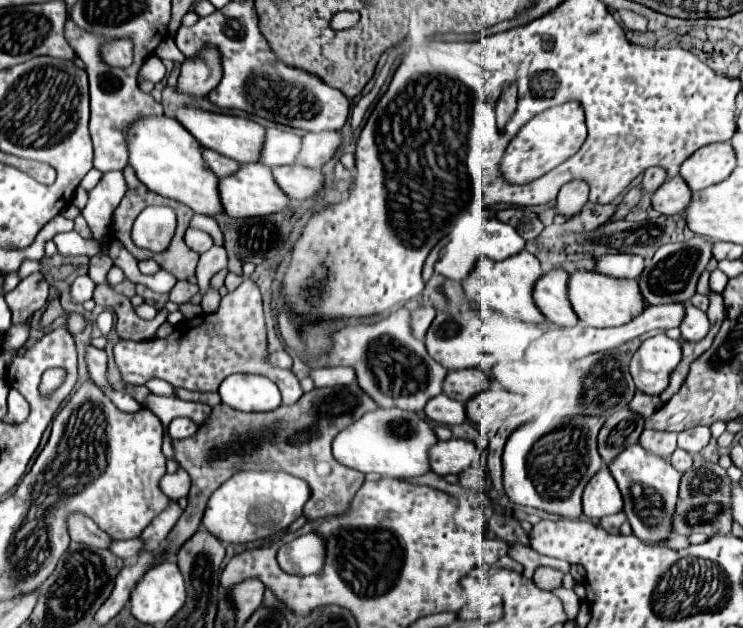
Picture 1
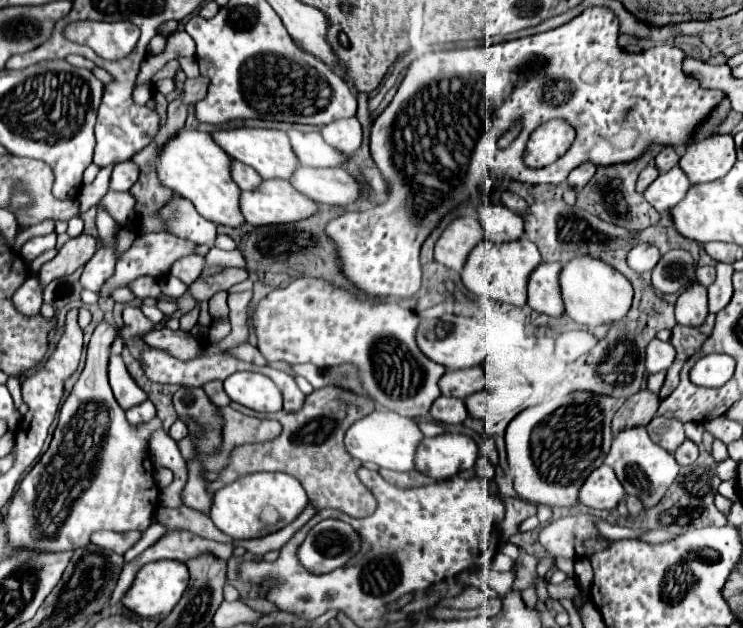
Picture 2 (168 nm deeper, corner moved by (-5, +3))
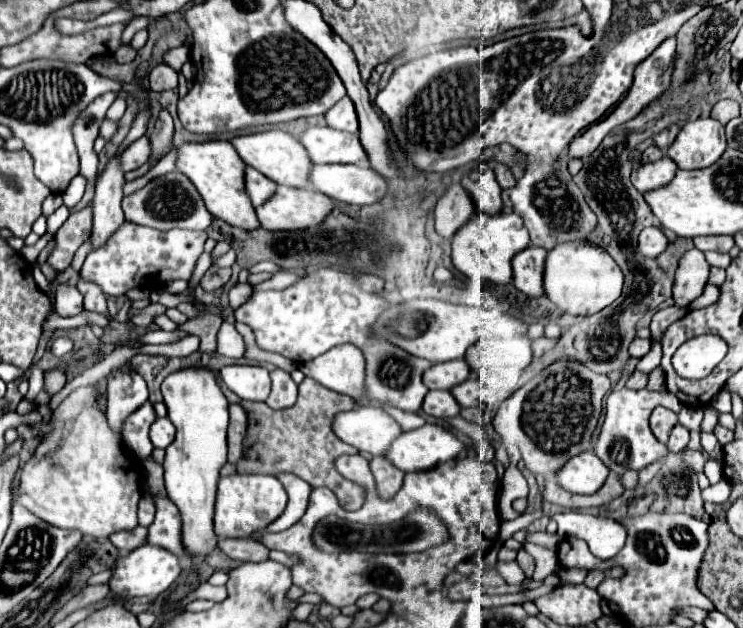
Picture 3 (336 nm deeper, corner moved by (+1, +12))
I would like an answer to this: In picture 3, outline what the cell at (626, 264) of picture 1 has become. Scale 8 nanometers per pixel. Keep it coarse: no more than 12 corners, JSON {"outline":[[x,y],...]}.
{"outline":[[644,228],[638,252],[656,258],[668,238],[658,228]]}

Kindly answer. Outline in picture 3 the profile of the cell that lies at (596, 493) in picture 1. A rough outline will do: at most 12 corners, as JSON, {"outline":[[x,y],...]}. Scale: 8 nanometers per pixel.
{"outline":[[582,452],[556,474],[574,494],[594,494],[604,486],[606,464]]}

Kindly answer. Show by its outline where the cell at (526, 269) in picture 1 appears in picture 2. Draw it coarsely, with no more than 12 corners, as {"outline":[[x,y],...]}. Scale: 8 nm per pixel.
{"outline":[[480,241],[462,267],[478,297],[526,305],[538,247]]}

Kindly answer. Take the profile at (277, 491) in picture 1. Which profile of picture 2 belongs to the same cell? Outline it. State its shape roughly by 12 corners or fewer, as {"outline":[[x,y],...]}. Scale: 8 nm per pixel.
{"outline":[[252,473],[214,493],[210,519],[232,539],[292,523],[308,497],[286,473]]}

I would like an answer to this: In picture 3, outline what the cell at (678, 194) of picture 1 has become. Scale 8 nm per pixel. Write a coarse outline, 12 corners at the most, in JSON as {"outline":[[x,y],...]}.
{"outline":[[664,156],[638,166],[632,184],[638,192],[650,192],[672,182],[678,166]]}

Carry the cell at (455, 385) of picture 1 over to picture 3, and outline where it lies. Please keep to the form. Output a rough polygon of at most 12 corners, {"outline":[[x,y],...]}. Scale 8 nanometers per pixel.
{"outline":[[464,358],[424,372],[430,390],[452,390],[470,378]]}

